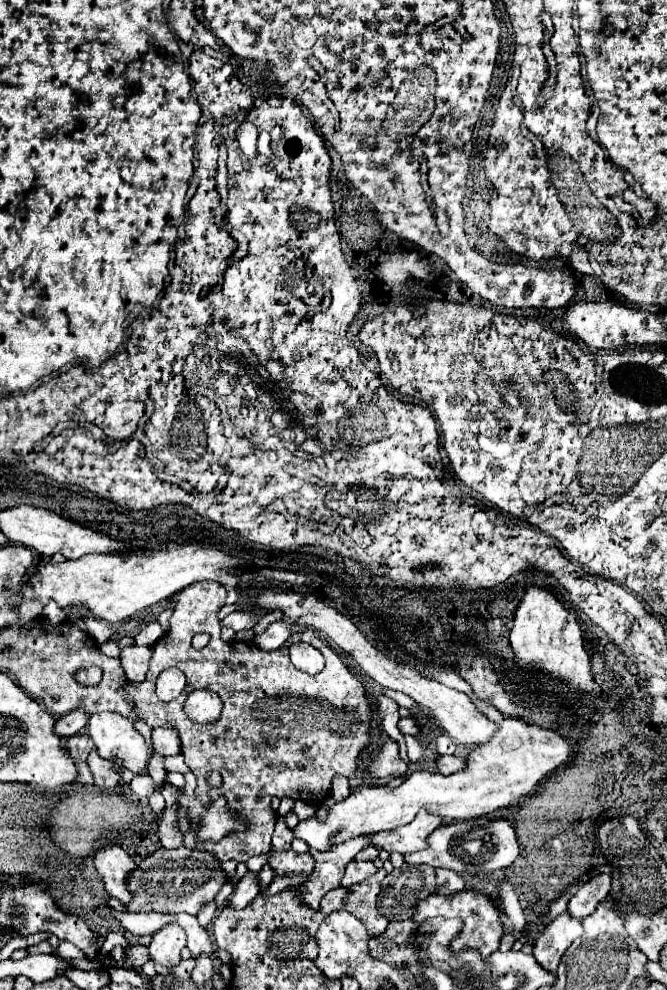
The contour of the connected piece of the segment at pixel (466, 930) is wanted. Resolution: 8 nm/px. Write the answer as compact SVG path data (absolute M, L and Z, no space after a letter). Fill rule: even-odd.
M463 890L461 894L457 896L439 896L439 894L431 894L427 900L423 900L419 906L417 906L417 912L413 916L413 920L421 922L425 918L431 918L431 916L445 916L445 918L463 918L465 926L463 926L463 932L453 940L453 950L459 952L463 948L475 948L481 952L483 958L487 958L491 952L495 952L499 948L499 940L503 936L503 926L501 926L501 910L483 894L475 894L475 892L467 892Z

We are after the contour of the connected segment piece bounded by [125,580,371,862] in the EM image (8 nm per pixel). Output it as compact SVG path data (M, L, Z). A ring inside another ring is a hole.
M211 580L183 588L177 594L169 632L153 646L153 658L145 680L129 682L125 690L129 702L135 704L137 716L151 728L163 724L179 728L181 754L189 770L197 776L195 794L199 794L199 798L225 796L232 810L243 818L251 818L247 834L227 834L227 838L219 842L203 842L203 846L199 846L199 842L195 842L195 830L191 830L183 836L183 846L207 852L219 862L247 862L251 856L261 856L271 850L275 826L275 811L271 808L273 796L317 802L329 796L335 776L355 776L359 754L369 740L371 708L363 684L313 630L293 634L273 652L265 652L251 642L223 642L219 638L217 612L225 598L225 586ZM201 632L209 632L211 642L203 650L195 650L191 640ZM295 642L309 642L323 654L325 668L319 674L309 676L291 664L289 648ZM171 666L185 674L187 686L179 698L161 702L155 694L155 680L159 672ZM197 688L213 690L223 698L223 712L217 724L199 726L185 716L183 702L187 694ZM211 770L223 776L223 786L217 790L205 784L205 776Z

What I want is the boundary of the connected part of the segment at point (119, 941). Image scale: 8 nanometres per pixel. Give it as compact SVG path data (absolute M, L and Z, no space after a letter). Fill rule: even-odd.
M109 932L102 945L101 954L109 955L114 947L121 946L125 948L126 946L129 946L129 944L131 944L131 942L129 942L123 934L119 934L119 932Z

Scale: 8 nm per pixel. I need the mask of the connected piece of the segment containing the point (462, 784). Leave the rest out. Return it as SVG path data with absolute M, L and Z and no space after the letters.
M507 718L499 726L499 734L483 746L475 746L469 752L463 770L443 776L439 772L417 770L405 778L399 788L359 788L349 798L329 808L327 820L321 824L317 818L309 818L295 826L295 838L305 840L315 850L327 850L333 844L341 844L361 834L375 834L379 830L393 830L409 824L419 810L439 814L443 820L471 820L505 808L525 798L537 782L551 770L565 764L571 756L567 742L553 730L525 724L515 718Z

